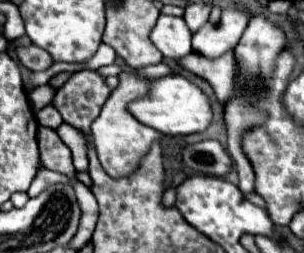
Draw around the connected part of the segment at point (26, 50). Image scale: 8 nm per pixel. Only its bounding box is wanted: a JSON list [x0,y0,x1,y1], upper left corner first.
[16,46,52,70]

